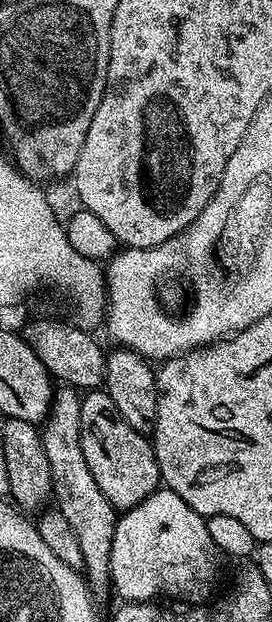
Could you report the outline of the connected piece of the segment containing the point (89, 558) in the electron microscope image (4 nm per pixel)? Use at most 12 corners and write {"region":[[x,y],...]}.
{"region":[[61,385],[42,423],[55,509],[93,595],[112,590],[117,510],[82,452],[81,395]]}

